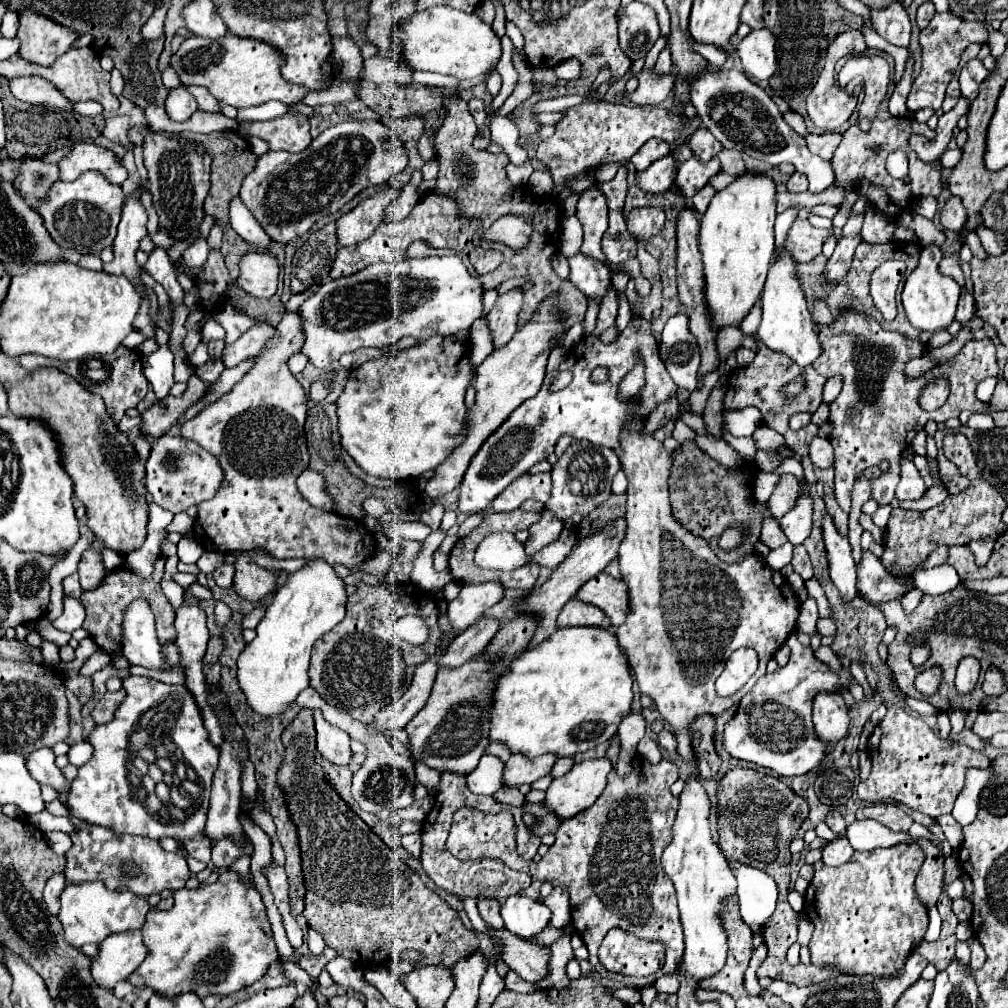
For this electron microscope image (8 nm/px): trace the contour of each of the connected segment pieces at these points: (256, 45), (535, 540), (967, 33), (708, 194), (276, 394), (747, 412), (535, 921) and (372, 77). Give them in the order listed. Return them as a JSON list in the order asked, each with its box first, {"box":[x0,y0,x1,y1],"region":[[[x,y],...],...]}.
[{"box":[170,33,310,107],"region":[[[226,33],[220,39],[204,39],[192,35],[172,55],[170,63],[184,85],[204,85],[218,101],[232,107],[262,105],[272,99],[292,105],[300,103],[310,93],[308,87],[290,83],[282,77],[280,65],[284,65],[284,53],[260,39],[238,37],[232,33]]]},{"box":[524,511,564,555],"region":[[[544,511],[544,513],[542,513],[542,519],[528,529],[530,537],[528,537],[528,541],[524,543],[526,553],[528,553],[528,555],[534,555],[534,553],[538,553],[540,549],[544,549],[546,545],[554,543],[554,541],[560,537],[562,527],[564,527],[564,525],[562,525],[560,519],[552,517],[552,513]]]},{"box":[906,13,986,111],"region":[[[938,13],[930,25],[920,31],[920,45],[922,45],[922,71],[914,79],[912,91],[908,95],[906,107],[908,111],[918,111],[924,107],[932,107],[934,111],[942,107],[944,93],[948,83],[954,77],[954,71],[960,61],[960,53],[964,51],[966,45],[970,43],[986,43],[986,29],[980,21],[964,21],[962,17],[954,13]]]},{"box":[692,185,716,215],"region":[[[704,185],[704,187],[692,197],[692,203],[694,203],[694,207],[696,207],[696,211],[698,211],[700,215],[706,211],[706,207],[708,207],[708,203],[710,203],[710,199],[712,199],[714,193],[716,193],[716,191],[714,191],[712,185]]]},{"box":[180,311,376,569],"region":[[[298,311],[284,313],[282,321],[276,325],[274,339],[266,349],[254,359],[254,367],[242,377],[240,383],[232,387],[230,393],[222,395],[218,401],[206,405],[194,419],[182,423],[180,433],[184,439],[192,439],[212,455],[220,459],[226,481],[220,487],[220,493],[212,501],[198,505],[198,515],[194,521],[194,539],[204,551],[228,553],[242,549],[262,547],[276,559],[324,559],[330,565],[342,563],[350,569],[356,569],[364,559],[368,559],[376,549],[376,537],[370,533],[362,521],[340,517],[338,513],[328,513],[312,507],[298,491],[296,479],[302,471],[308,469],[310,457],[306,449],[306,393],[304,387],[290,373],[286,361],[292,353],[300,351],[304,345],[304,327]]]},{"box":[722,407,762,437],"region":[[[722,407],[722,421],[734,437],[750,437],[756,427],[762,425],[760,411],[752,407],[744,407],[742,411],[726,411],[726,407]]]},{"box":[502,895,550,939],"region":[[[512,895],[502,903],[502,919],[510,933],[532,939],[548,925],[550,909],[526,895]]]},{"box":[360,55,414,87],"region":[[[374,55],[370,59],[364,59],[360,79],[372,81],[376,85],[394,82],[401,87],[414,83],[412,72],[400,70],[390,59],[382,59],[378,55]]]}]

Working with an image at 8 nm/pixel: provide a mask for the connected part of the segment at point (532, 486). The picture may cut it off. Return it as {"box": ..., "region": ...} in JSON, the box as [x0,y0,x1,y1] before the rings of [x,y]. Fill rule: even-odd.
{"box":[492,473,552,513],"region":[[[526,473],[524,477],[518,477],[512,485],[508,485],[508,489],[504,489],[504,493],[496,497],[496,501],[492,501],[492,509],[500,513],[514,511],[528,499],[544,503],[550,497],[550,489],[552,489],[550,473],[538,473],[538,475]]]}

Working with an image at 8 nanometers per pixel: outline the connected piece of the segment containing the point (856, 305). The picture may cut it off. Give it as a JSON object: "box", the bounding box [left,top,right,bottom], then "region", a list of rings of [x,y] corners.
{"box":[800,243,920,337],"region":[[[860,243],[856,247],[856,253],[854,253],[854,259],[852,259],[852,267],[846,275],[844,281],[840,281],[838,285],[828,285],[824,283],[822,279],[822,271],[824,271],[824,265],[826,265],[826,257],[820,255],[816,257],[816,261],[810,261],[806,265],[800,265],[800,277],[804,277],[804,289],[808,289],[808,309],[810,313],[814,315],[814,319],[820,323],[820,325],[828,325],[832,321],[836,321],[838,317],[842,317],[846,311],[854,311],[854,313],[862,313],[870,319],[876,319],[884,329],[890,329],[890,331],[898,331],[906,337],[918,337],[920,333],[910,325],[906,317],[906,313],[903,309],[901,293],[903,291],[903,285],[905,280],[903,279],[898,286],[896,294],[896,303],[897,303],[897,317],[891,322],[886,323],[882,319],[882,315],[878,313],[878,309],[874,307],[872,299],[870,299],[870,277],[874,273],[874,269],[884,261],[884,247],[882,245],[870,245],[870,243]]]}

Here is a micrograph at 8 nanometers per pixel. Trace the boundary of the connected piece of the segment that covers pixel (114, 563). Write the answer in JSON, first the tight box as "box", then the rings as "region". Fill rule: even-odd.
{"box":[102,548,124,571],"region":[[[105,548],[102,552],[103,563],[107,570],[111,571],[124,562],[124,557],[120,557],[118,553],[112,551],[112,549]]]}

